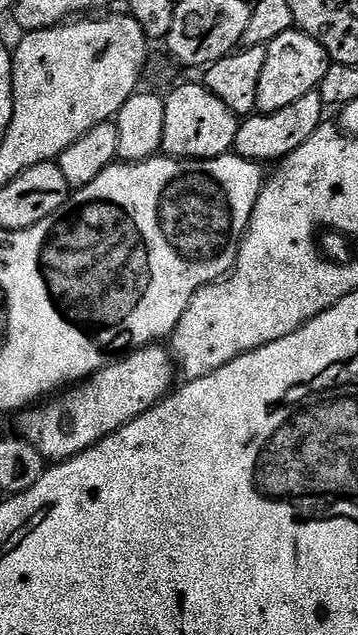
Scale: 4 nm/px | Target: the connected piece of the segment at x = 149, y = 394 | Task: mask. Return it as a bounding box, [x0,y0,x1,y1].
[18,346,177,461]

